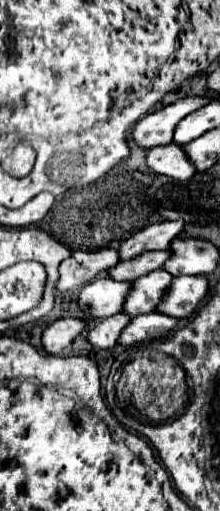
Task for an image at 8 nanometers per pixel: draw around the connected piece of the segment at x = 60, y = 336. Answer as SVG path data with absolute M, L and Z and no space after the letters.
M61 317L55 323L51 323L45 331L43 331L43 345L45 351L51 355L61 353L65 347L69 347L75 337L79 337L79 333L87 327L85 319L75 319L75 317Z

